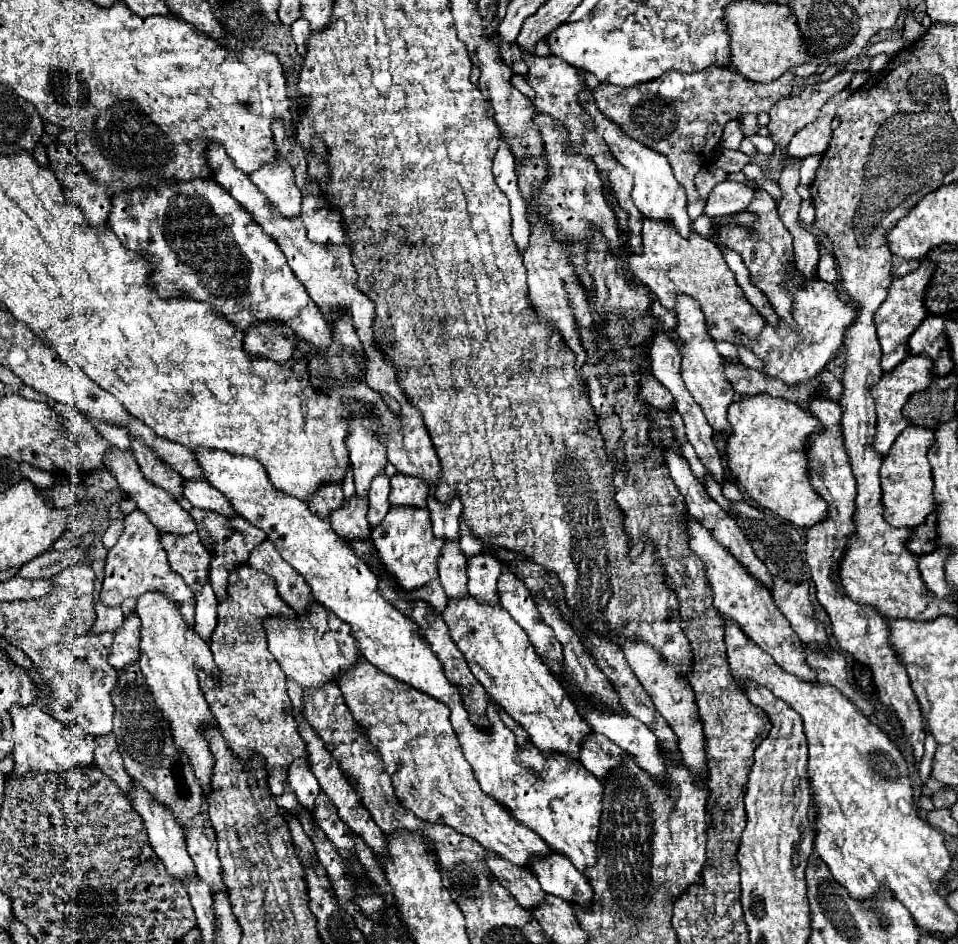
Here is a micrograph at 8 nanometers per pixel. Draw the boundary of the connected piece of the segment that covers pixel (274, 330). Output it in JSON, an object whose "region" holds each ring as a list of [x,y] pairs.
{"region":[[[276,322],[254,324],[246,330],[246,352],[252,360],[270,358],[274,362],[288,362],[294,356],[296,338],[290,330]]]}

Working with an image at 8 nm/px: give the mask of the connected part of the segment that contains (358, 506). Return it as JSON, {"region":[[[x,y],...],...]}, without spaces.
{"region":[[[346,498],[342,506],[332,512],[330,524],[334,532],[342,538],[354,540],[354,538],[370,538],[370,524],[366,520],[368,514],[368,498]]]}

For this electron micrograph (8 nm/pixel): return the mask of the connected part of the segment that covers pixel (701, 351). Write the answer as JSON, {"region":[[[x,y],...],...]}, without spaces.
{"region":[[[680,294],[678,304],[676,304],[676,318],[678,318],[676,334],[680,338],[680,342],[676,346],[682,354],[682,380],[684,380],[686,388],[690,390],[690,394],[694,396],[694,400],[704,410],[708,424],[716,432],[730,436],[732,432],[730,432],[730,424],[726,420],[726,412],[728,412],[728,406],[734,402],[736,392],[724,374],[724,358],[716,350],[712,336],[708,336],[708,328],[706,328],[704,314],[700,310],[700,304],[696,304],[696,300],[692,300],[690,296]]]}

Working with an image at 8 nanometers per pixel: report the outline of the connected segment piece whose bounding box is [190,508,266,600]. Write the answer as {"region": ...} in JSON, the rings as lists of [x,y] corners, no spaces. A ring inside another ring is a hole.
{"region":[[[192,508],[190,510],[192,520],[196,522],[196,530],[200,534],[200,542],[208,548],[208,552],[212,554],[212,562],[210,562],[210,582],[214,586],[214,592],[218,596],[218,600],[226,598],[226,586],[228,586],[228,572],[234,572],[236,566],[248,562],[250,552],[262,542],[266,540],[264,532],[256,526],[252,526],[248,520],[234,516],[234,518],[226,518],[218,512],[210,512],[210,510],[200,510],[200,508]]]}

